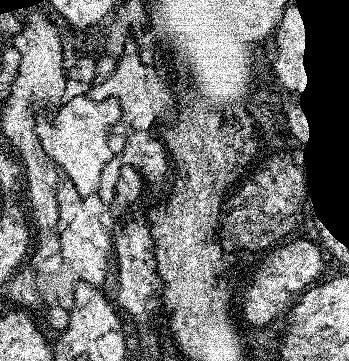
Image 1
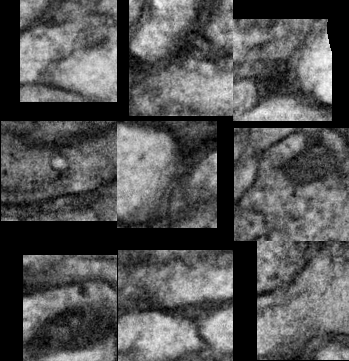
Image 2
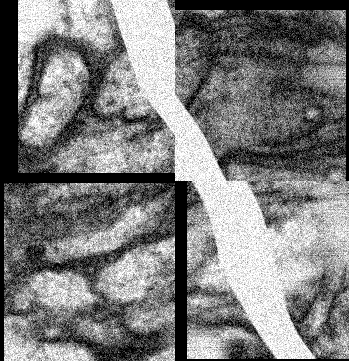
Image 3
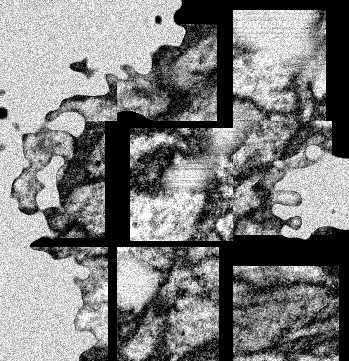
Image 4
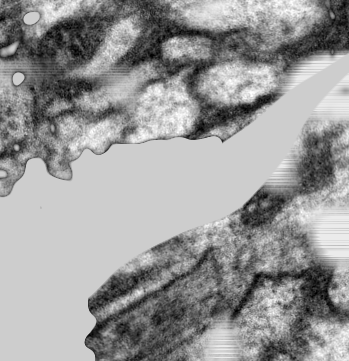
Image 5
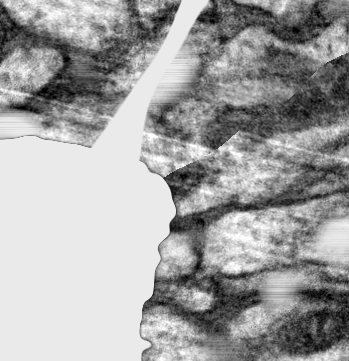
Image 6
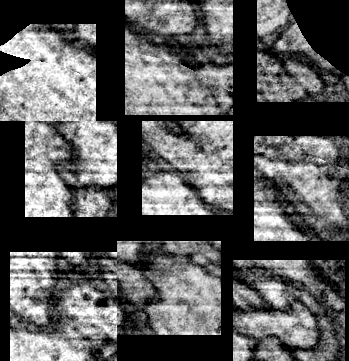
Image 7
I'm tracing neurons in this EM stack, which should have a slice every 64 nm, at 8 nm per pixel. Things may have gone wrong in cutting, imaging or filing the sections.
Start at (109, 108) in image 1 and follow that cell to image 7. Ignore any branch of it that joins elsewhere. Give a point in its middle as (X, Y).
(192, 310)

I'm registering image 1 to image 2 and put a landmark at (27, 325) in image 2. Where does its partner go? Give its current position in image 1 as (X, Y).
(0, 237)

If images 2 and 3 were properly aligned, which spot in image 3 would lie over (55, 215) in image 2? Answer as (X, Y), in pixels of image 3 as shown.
(319, 164)

